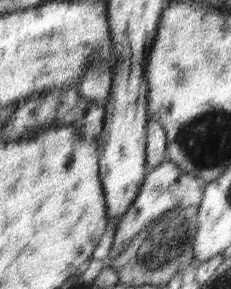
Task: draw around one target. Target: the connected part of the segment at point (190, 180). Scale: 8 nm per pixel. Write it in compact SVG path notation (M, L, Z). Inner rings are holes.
M166 160L146 174L142 187L116 227L110 256L117 256L128 247L131 239L150 225L158 216L177 207L196 207L202 201L207 181L183 172L174 162Z

